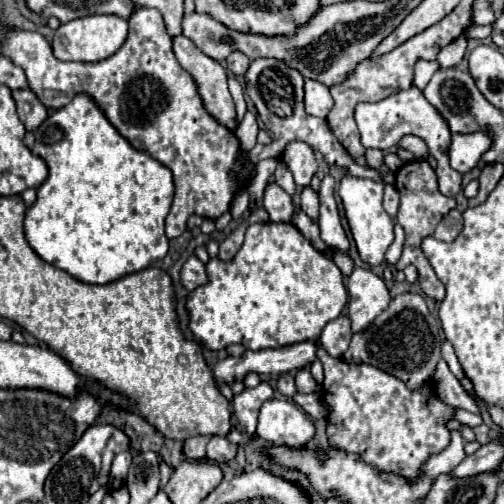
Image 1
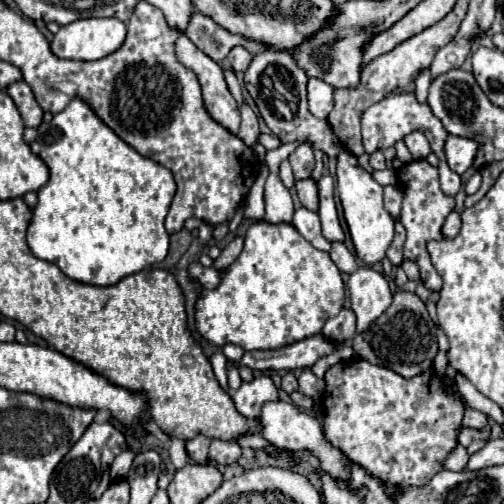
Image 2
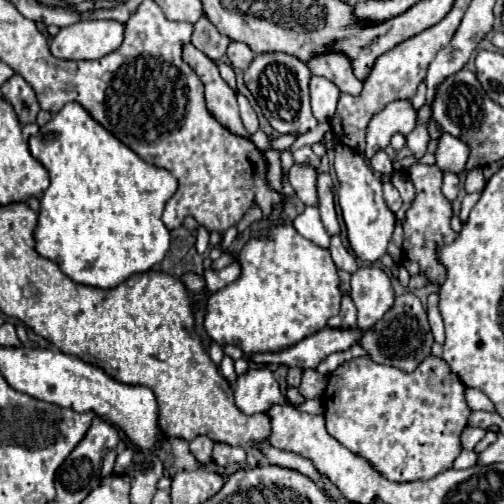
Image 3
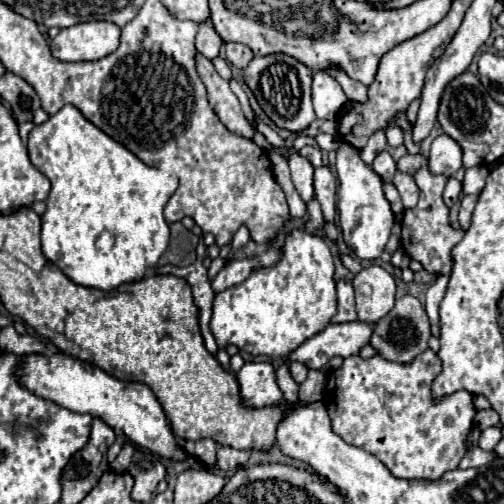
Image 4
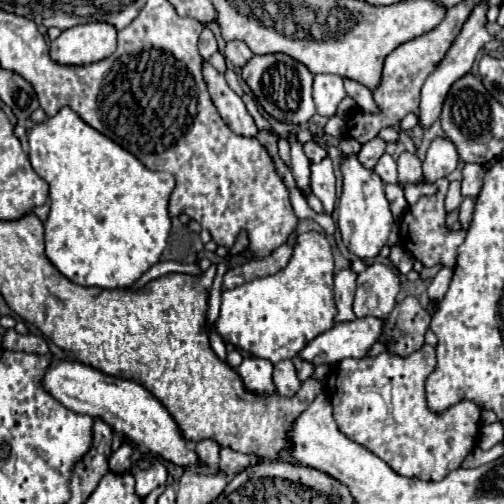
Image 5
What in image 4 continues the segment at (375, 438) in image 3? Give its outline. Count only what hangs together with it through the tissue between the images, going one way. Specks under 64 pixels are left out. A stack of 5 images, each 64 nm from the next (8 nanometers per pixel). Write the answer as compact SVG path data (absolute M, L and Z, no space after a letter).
M426 350L412 364L388 362L380 356L360 358L350 356L344 364L328 374L328 384L324 392L324 406L330 414L332 430L350 446L362 448L376 456L392 476L396 478L418 478L418 480L438 480L444 472L458 468L466 452L466 436L474 426L476 408L472 404L472 394L460 390L436 400L432 396L432 380L440 374L440 358Z

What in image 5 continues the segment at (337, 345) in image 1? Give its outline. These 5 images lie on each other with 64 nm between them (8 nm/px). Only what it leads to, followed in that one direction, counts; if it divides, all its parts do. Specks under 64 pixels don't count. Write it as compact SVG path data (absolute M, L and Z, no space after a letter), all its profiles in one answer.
M348 268L336 274L334 278L334 294L336 294L336 322L346 322L354 320L352 312L352 302L354 302L354 290L356 290L356 274Z

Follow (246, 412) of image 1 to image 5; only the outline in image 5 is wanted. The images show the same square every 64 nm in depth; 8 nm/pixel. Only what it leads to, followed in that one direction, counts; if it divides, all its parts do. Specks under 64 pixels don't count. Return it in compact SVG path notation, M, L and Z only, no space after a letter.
M244 358L236 370L244 382L244 388L252 394L270 396L276 394L276 386L272 382L272 362L262 358Z

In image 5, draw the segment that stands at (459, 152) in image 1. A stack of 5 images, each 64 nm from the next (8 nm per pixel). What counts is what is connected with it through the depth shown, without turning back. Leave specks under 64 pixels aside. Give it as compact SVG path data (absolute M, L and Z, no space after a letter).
M436 138L424 160L424 178L428 182L436 182L442 176L448 176L460 162L456 146L448 138Z

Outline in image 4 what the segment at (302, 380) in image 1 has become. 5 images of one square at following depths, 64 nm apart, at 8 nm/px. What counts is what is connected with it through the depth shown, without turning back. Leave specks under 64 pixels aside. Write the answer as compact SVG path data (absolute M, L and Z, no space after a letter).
M310 370L308 378L299 385L298 401L316 402L316 398L322 398L326 388L326 374L320 370Z

